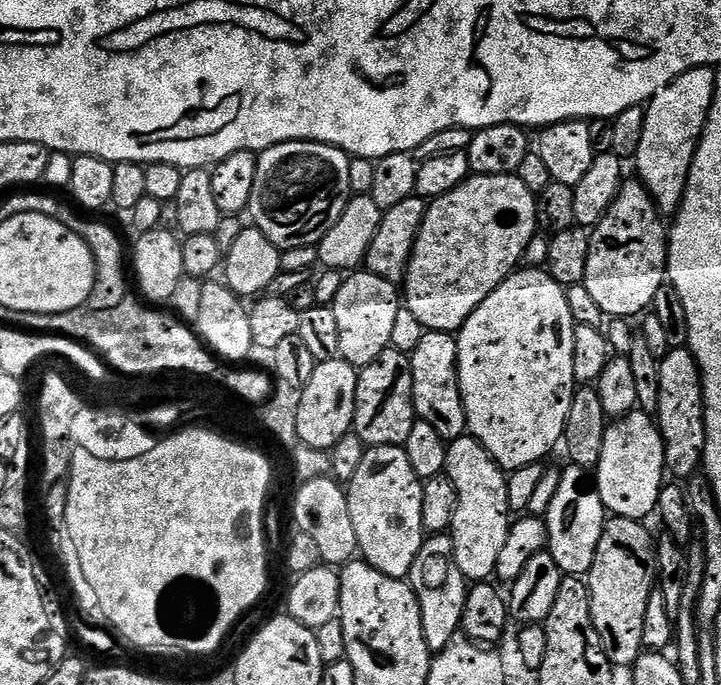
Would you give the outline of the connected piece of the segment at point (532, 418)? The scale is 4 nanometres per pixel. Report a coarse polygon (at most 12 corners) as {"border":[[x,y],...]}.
{"border":[[543,267],[456,336],[468,432],[505,470],[561,443],[576,320]]}

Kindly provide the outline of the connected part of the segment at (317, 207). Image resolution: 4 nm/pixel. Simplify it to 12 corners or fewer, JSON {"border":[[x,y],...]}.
{"border":[[316,140],[257,155],[247,215],[316,248],[351,202],[350,157]]}

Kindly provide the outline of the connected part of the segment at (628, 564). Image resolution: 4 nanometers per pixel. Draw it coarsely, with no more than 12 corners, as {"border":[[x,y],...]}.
{"border":[[605,519],[586,577],[594,630],[617,669],[641,653],[657,541]]}

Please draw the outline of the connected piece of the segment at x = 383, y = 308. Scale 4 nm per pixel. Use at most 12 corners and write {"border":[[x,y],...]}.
{"border":[[367,270],[330,307],[340,356],[358,370],[390,347],[397,285]]}

